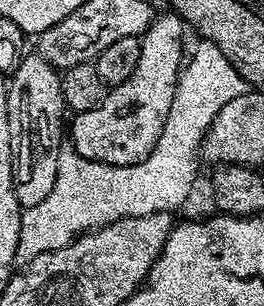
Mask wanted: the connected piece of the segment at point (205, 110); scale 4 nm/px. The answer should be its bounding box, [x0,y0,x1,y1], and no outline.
[17,39,246,262]

